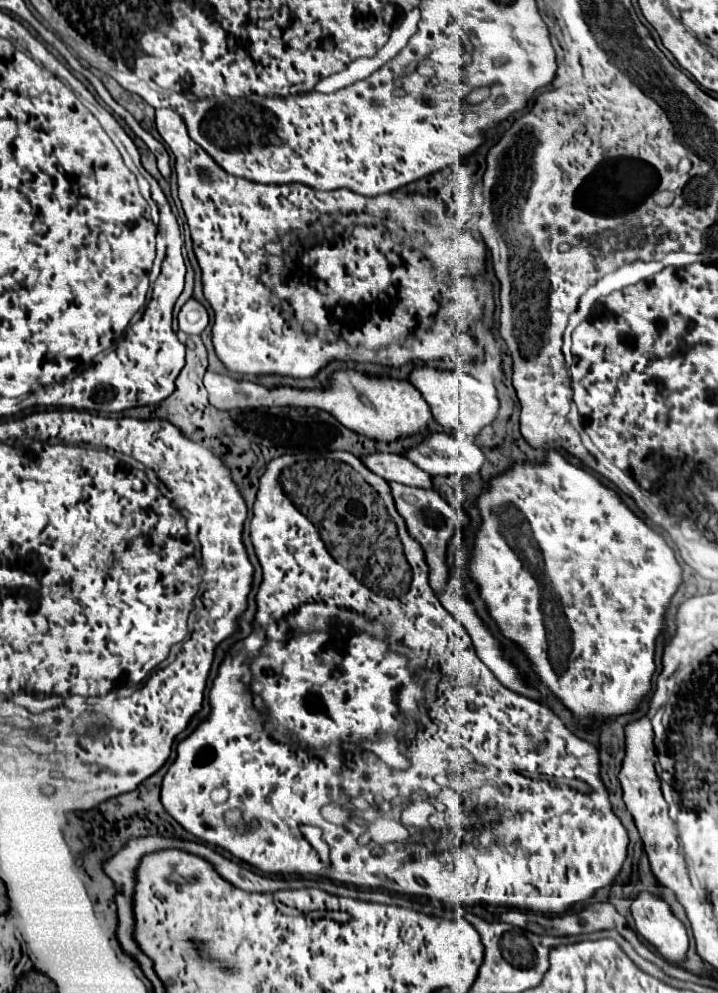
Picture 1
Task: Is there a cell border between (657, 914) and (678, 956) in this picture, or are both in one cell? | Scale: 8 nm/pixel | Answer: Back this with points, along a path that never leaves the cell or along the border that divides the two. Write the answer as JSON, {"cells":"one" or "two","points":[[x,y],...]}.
{"cells":"one","points":[[671,935]]}

